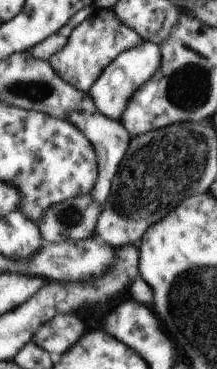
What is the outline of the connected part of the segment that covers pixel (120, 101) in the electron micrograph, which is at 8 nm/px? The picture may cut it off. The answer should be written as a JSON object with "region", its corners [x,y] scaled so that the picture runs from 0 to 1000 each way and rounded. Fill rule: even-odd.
{"region":[[[654,111],[636,125],[553,144],[452,209],[410,244],[442,293],[498,320],[553,331],[562,306],[581,298],[613,255],[700,211],[742,182],[737,122],[691,111]]]}

